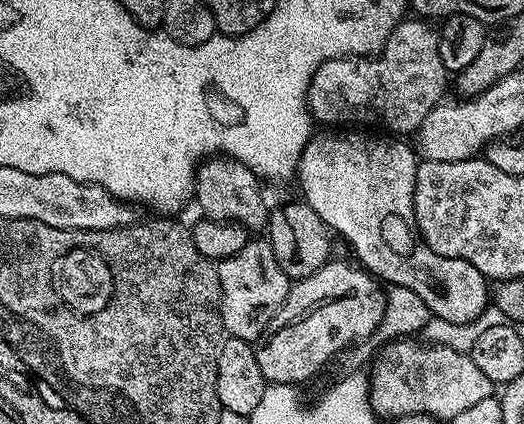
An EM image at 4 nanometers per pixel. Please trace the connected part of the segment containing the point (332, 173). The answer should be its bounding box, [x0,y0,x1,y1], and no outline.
[296,129,492,323]

